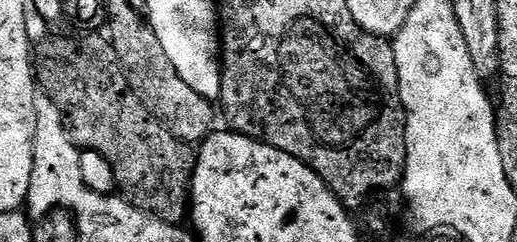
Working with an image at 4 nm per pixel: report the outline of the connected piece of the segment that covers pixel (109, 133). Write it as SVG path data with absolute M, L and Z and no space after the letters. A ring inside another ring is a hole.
M49 36L35 50L34 72L43 96L63 111L77 149L94 151L110 163L119 196L179 226L190 209L197 150L170 135L136 97L107 36L76 36L80 37Z

